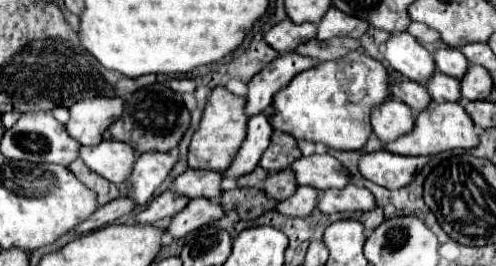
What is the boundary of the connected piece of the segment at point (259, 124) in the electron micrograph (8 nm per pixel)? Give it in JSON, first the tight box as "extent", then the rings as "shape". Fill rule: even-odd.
{"extent":[224,108,274,176],"shape":[[[268,108],[268,112],[262,112],[262,116],[252,116],[250,118],[248,136],[242,142],[232,166],[228,170],[224,170],[226,176],[244,176],[258,166],[260,156],[268,148],[270,136],[274,132],[274,128],[270,124],[270,118],[272,118],[272,108]]]}

